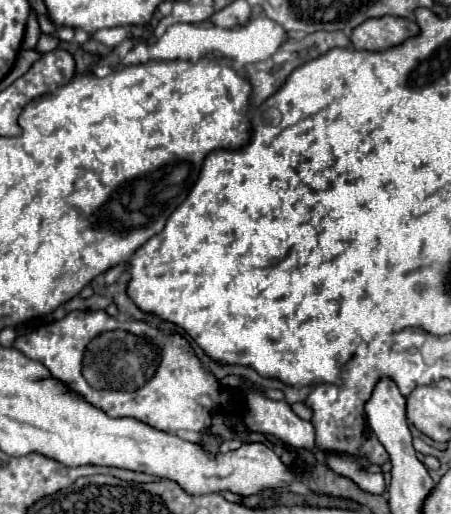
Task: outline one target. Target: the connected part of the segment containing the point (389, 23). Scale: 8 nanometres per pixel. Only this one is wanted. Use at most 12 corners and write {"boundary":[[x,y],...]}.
{"boundary":[[368,18],[350,32],[356,50],[386,50],[416,34],[414,20]]}

